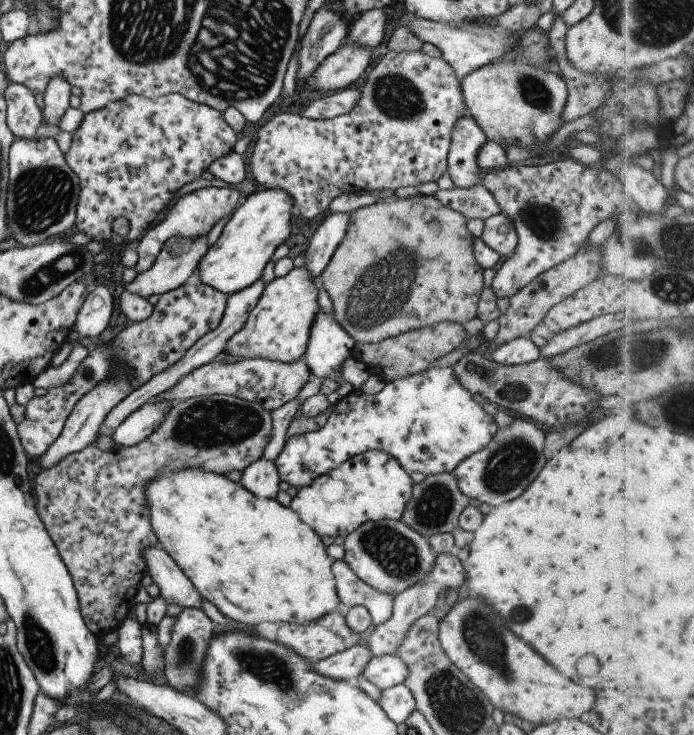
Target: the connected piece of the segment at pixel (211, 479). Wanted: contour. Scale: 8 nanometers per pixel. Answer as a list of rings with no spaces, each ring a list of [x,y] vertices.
[[[182,468],[182,470],[178,470],[178,472],[170,472],[170,474],[160,474],[160,476],[156,476],[154,480],[150,480],[150,484],[146,484],[146,504],[150,506],[150,524],[152,524],[152,528],[154,528],[154,534],[156,534],[156,538],[158,538],[159,547],[162,550],[166,550],[168,554],[170,554],[170,558],[178,564],[178,568],[186,574],[188,580],[190,580],[190,584],[200,592],[200,596],[204,599],[210,601],[224,616],[230,618],[230,620],[234,620],[234,622],[240,623],[242,626],[247,626],[249,628],[254,628],[260,623],[264,622],[284,622],[284,624],[308,624],[310,620],[322,620],[322,616],[326,616],[329,611],[334,610],[343,610],[343,606],[340,602],[340,598],[338,598],[338,594],[336,592],[336,578],[334,578],[334,574],[332,572],[332,564],[335,564],[336,561],[333,558],[328,556],[327,547],[322,544],[323,540],[312,528],[308,528],[302,520],[298,517],[298,514],[295,514],[290,507],[282,506],[276,498],[260,498],[260,496],[254,496],[254,494],[250,494],[250,490],[246,490],[244,486],[240,482],[232,482],[227,476],[223,476],[222,474],[216,474],[216,472],[206,472],[206,470],[198,470],[198,468]]]

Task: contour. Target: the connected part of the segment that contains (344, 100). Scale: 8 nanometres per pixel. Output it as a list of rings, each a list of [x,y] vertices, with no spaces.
[[[348,88],[328,96],[320,96],[306,106],[299,116],[307,117],[309,120],[327,121],[336,116],[350,114],[358,106],[360,94],[360,90]]]

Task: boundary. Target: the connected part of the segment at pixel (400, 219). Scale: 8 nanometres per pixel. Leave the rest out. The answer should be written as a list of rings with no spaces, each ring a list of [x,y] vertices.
[[[433,194],[413,196],[410,200],[396,198],[396,196],[384,198],[377,200],[376,203],[370,204],[370,206],[352,212],[346,236],[344,236],[344,240],[336,248],[334,255],[330,258],[330,262],[328,262],[328,267],[322,272],[318,280],[319,285],[330,294],[336,322],[342,326],[342,329],[356,343],[380,343],[385,339],[396,337],[415,329],[451,321],[457,324],[465,324],[475,318],[478,300],[481,300],[485,281],[483,269],[476,262],[473,254],[474,238],[467,228],[467,222],[468,220],[460,212],[443,206]]]

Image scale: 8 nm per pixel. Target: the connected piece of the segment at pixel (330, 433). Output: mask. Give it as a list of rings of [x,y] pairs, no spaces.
[[[430,368],[413,376],[406,376],[386,384],[379,394],[364,394],[355,391],[342,399],[342,406],[334,408],[328,416],[328,424],[316,432],[308,432],[292,436],[286,442],[284,449],[274,461],[280,481],[290,486],[304,488],[310,486],[318,476],[328,474],[346,463],[370,450],[382,450],[394,456],[408,474],[420,472],[425,476],[430,474],[451,474],[454,468],[468,456],[486,448],[496,436],[497,425],[480,402],[474,400],[470,390],[466,390],[454,376],[454,368]]]

